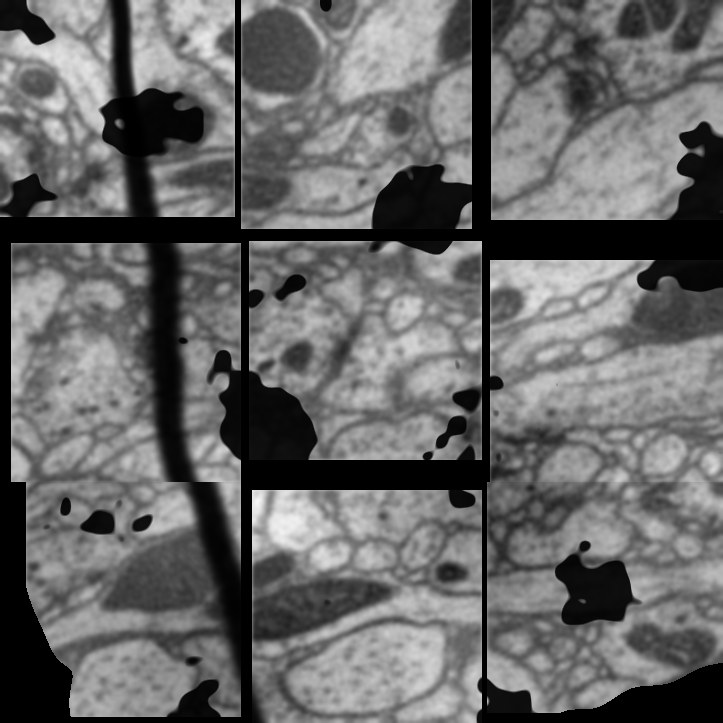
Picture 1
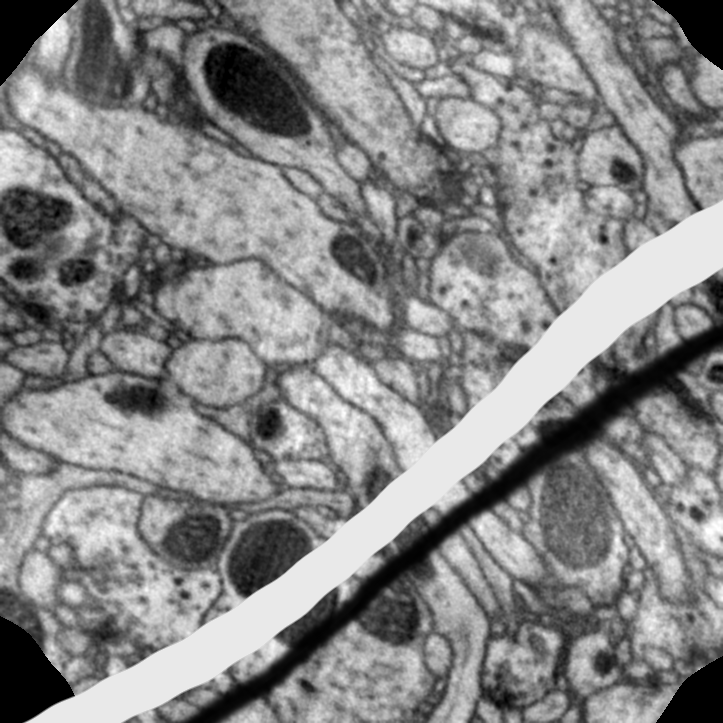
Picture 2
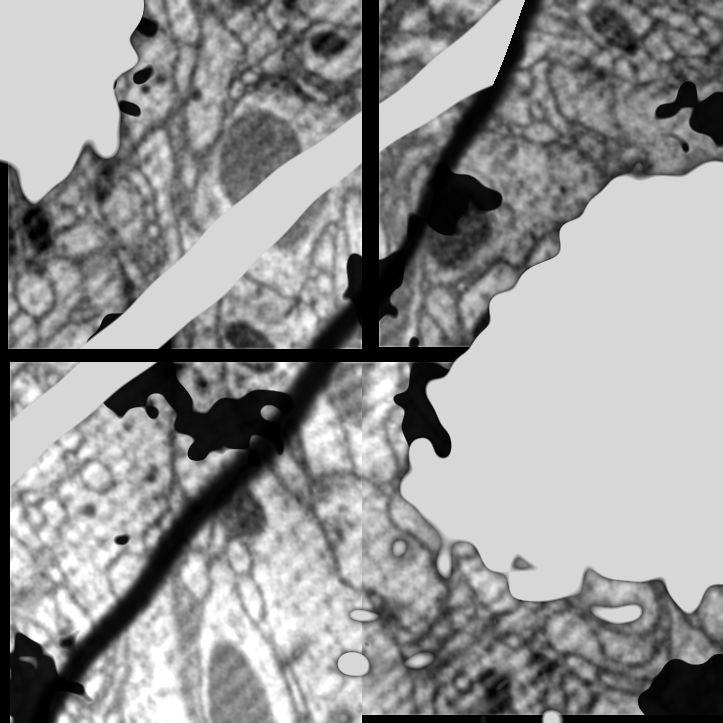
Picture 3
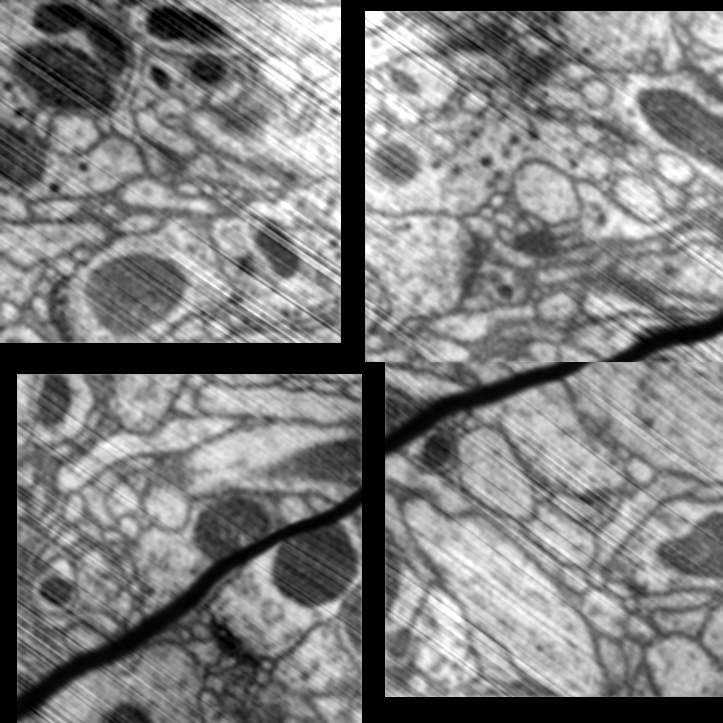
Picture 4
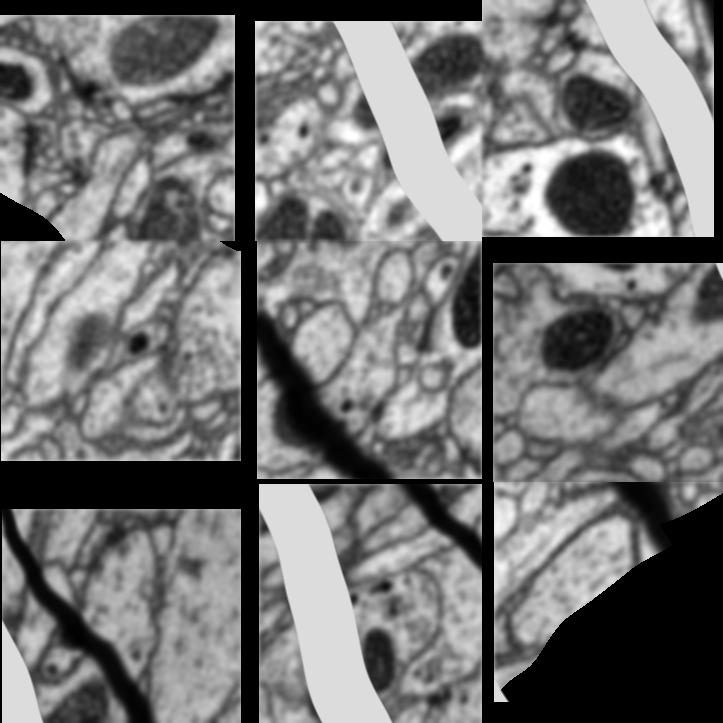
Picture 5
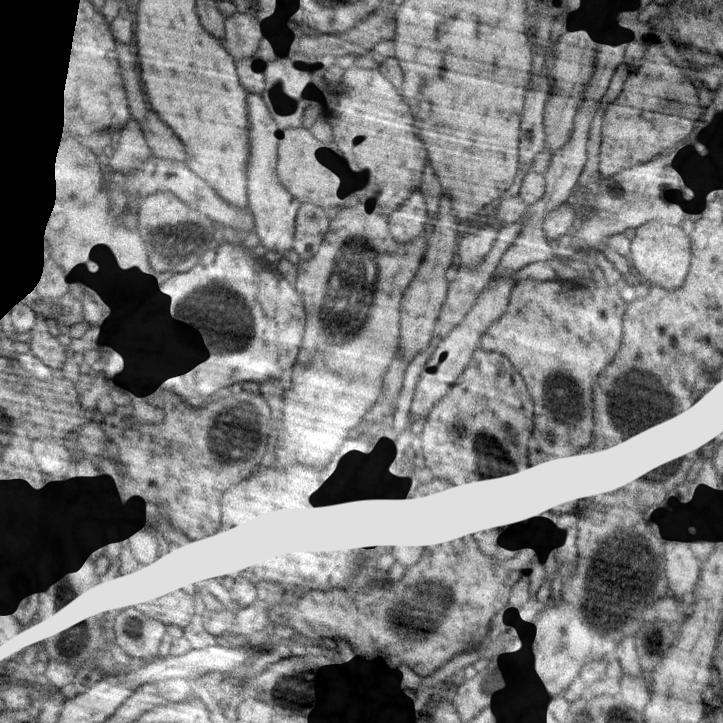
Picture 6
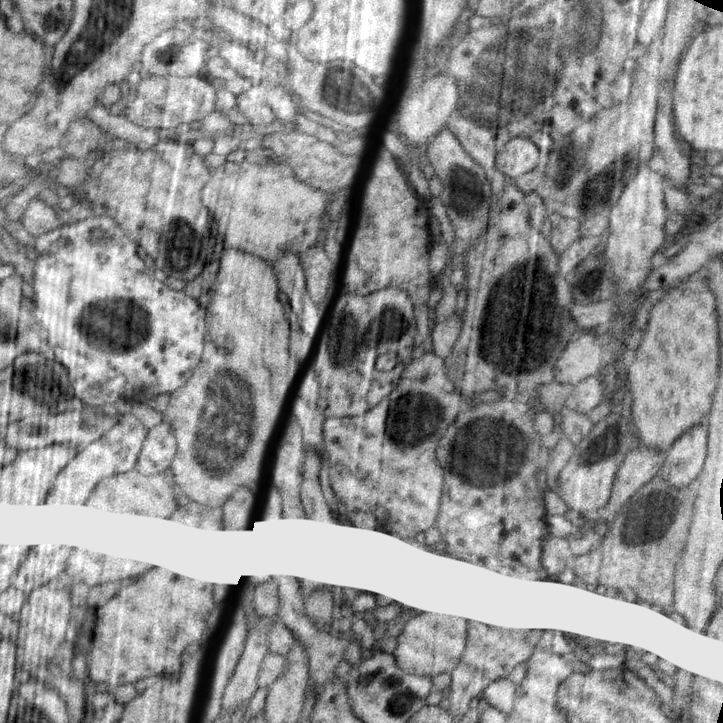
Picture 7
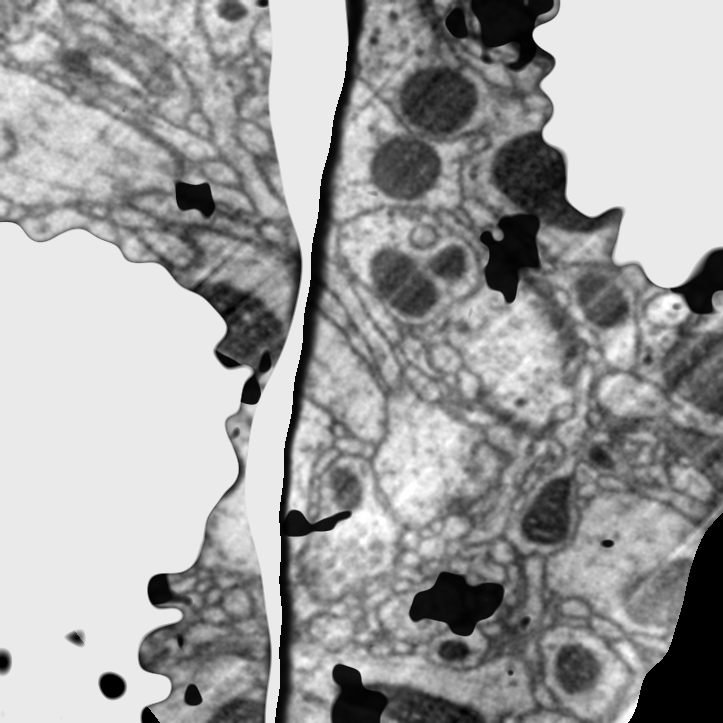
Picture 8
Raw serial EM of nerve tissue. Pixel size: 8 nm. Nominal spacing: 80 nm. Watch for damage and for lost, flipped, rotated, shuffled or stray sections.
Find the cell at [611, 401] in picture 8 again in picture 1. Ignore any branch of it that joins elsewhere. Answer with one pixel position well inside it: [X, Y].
[61, 458]

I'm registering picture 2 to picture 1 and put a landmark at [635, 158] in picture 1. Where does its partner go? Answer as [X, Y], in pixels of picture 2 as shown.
[192, 194]

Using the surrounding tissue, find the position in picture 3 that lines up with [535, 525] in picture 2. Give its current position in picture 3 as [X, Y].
[326, 213]

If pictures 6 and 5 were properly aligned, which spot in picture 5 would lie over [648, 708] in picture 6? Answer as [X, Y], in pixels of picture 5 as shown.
[359, 222]

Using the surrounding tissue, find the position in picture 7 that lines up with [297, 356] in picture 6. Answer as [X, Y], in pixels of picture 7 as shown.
[202, 332]

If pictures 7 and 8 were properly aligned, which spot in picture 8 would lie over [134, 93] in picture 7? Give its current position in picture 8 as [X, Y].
[398, 639]

